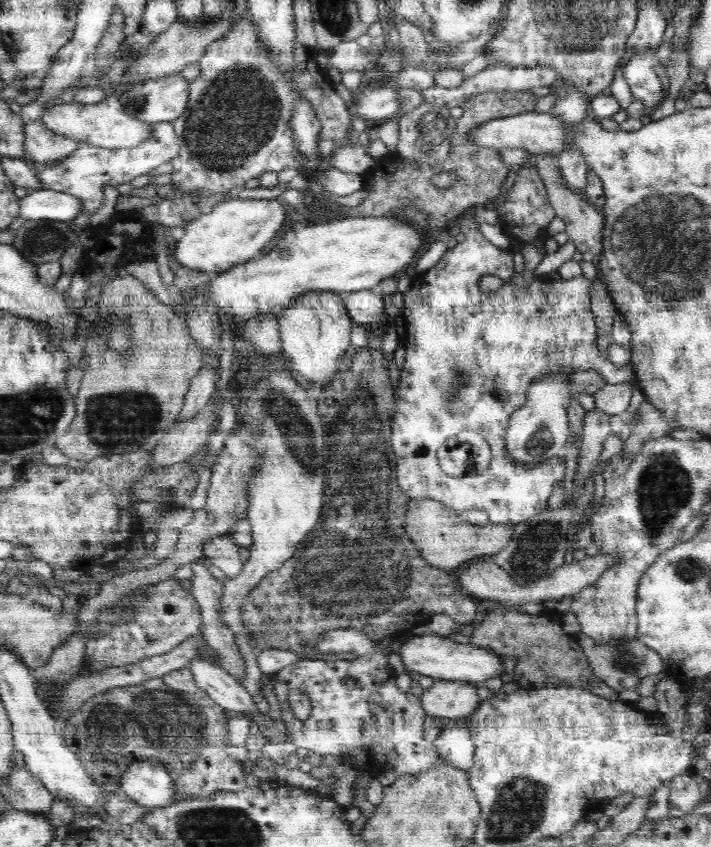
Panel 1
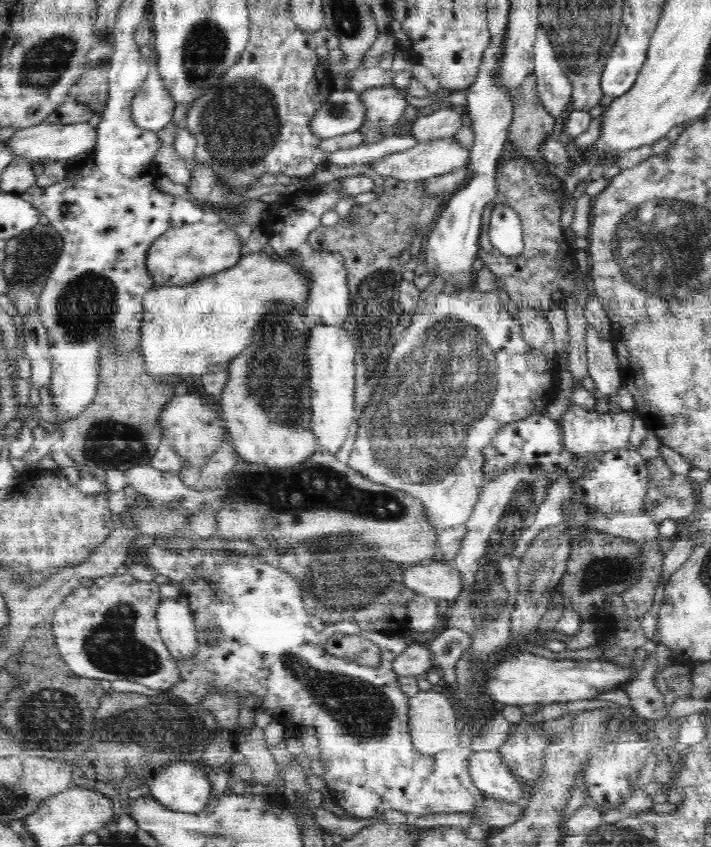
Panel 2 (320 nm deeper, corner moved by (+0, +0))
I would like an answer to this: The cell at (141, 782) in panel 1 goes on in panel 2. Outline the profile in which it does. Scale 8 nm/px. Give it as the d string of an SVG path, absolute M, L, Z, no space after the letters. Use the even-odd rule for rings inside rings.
M191 760L166 764L152 782L148 782L151 796L176 812L196 814L206 808L214 787L206 774L206 767Z

